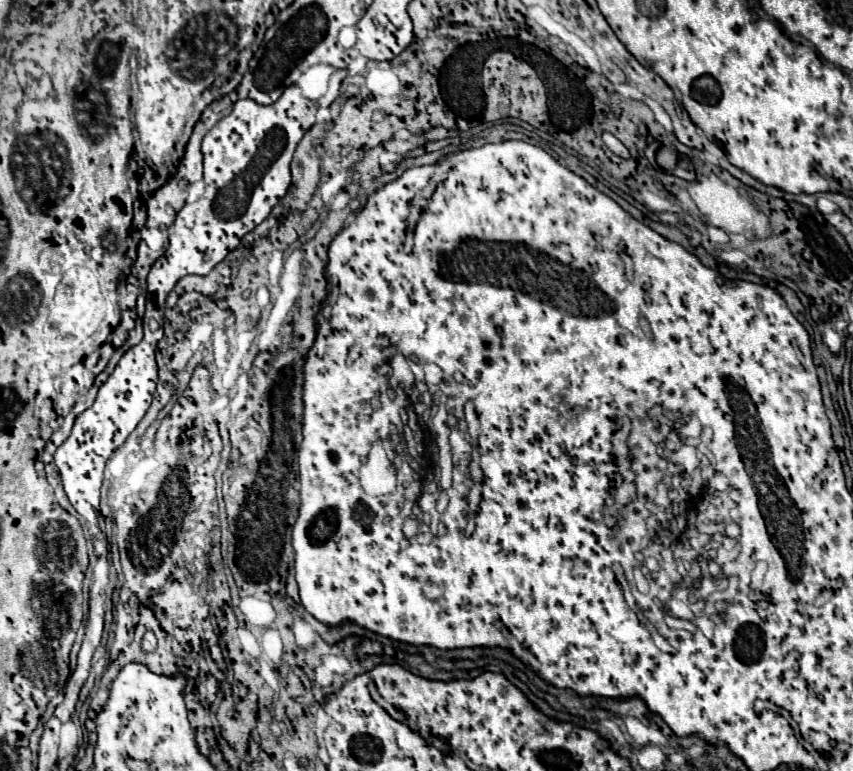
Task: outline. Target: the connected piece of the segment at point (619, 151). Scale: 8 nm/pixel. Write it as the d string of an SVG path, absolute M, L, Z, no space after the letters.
M604 132L604 134L602 134L602 140L604 140L604 144L606 144L616 156L620 156L620 158L630 158L630 152L626 150L626 146L624 146L614 134Z

